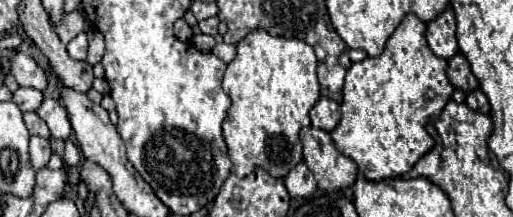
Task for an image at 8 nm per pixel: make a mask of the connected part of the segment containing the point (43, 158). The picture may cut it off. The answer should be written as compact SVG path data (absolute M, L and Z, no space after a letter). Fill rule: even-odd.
M31 137L31 143L29 143L29 155L31 155L31 165L35 169L43 169L53 151L51 151L51 145L49 145L49 139L43 139L43 137Z

